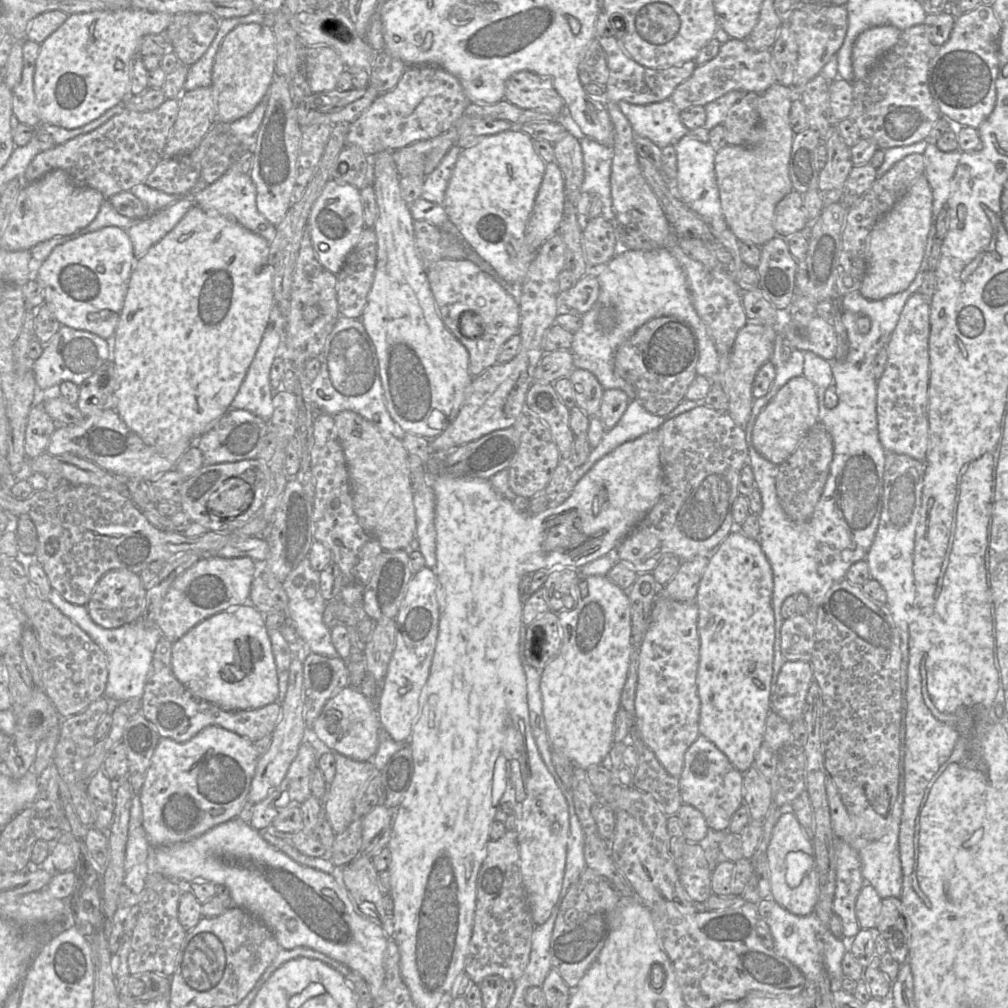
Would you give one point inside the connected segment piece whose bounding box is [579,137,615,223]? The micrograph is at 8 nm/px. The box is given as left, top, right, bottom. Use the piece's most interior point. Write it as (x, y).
(597, 158)

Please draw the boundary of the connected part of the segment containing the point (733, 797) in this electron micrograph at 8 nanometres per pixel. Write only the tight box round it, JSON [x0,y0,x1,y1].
[678,735,744,831]

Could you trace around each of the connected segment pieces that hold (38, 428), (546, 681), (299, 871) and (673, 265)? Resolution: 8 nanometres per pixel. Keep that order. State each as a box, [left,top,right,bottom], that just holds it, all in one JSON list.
[[25,405,56,458],[541,576,632,769],[149,818,388,999],[570,248,720,401]]

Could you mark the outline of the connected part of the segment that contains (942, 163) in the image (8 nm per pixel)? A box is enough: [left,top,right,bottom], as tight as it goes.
[923,141,961,228]

